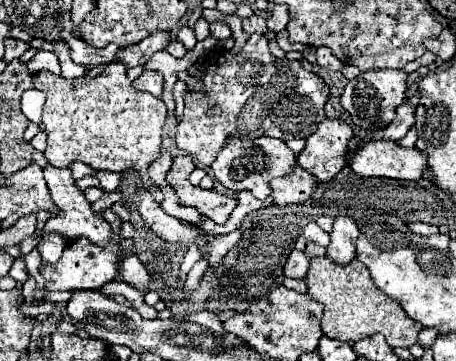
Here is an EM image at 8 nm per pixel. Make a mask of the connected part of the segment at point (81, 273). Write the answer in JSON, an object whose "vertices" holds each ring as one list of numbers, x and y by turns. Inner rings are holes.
{"vertices":[[80,237,72,243,62,253,62,259,56,265,44,267,40,273,46,279,44,291,80,291,80,289,100,289,108,281,112,281,118,275,120,259,124,259,124,247,96,247,88,239]]}

